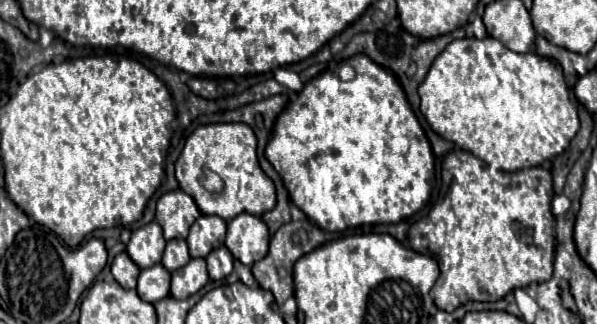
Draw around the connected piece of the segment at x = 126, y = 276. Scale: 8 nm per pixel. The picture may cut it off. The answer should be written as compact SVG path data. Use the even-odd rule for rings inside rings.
M118 253L112 261L112 275L124 289L134 289L140 269L138 265L128 257L128 253Z

